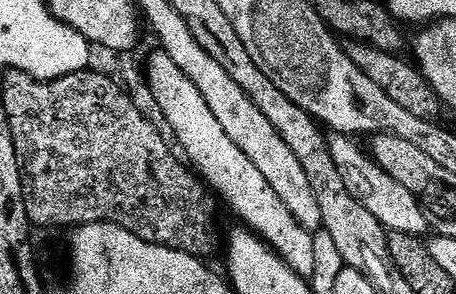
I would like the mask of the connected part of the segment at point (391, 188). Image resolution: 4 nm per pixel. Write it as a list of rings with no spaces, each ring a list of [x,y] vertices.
[[[340,134],[329,136],[329,153],[331,158],[335,158],[335,166],[343,177],[343,186],[347,186],[347,190],[351,190],[353,197],[363,206],[367,206],[367,210],[371,210],[371,214],[375,214],[378,222],[389,232],[424,237],[429,224],[425,221],[426,213],[423,211],[422,204],[415,198],[415,194],[411,194],[411,190],[405,189],[401,183],[395,182],[395,178],[391,178],[391,174],[384,172],[373,161],[368,151],[357,144],[360,143],[352,136]]]

